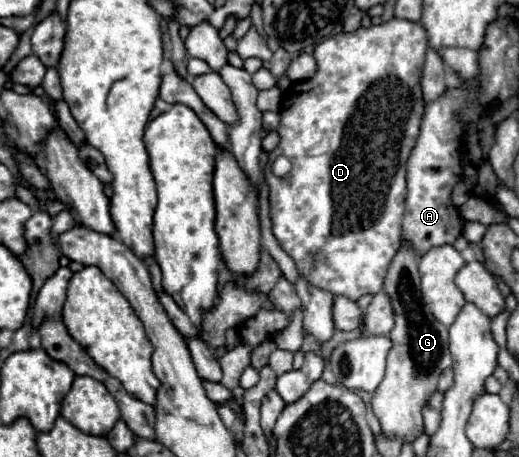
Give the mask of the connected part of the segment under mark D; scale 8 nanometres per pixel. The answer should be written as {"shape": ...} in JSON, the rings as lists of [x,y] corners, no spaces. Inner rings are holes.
{"shape":[[[392,18],[386,24],[370,26],[370,28],[358,28],[352,34],[336,34],[324,42],[320,42],[314,48],[314,58],[318,62],[318,72],[304,80],[292,84],[292,88],[286,92],[282,110],[280,110],[280,144],[270,152],[270,160],[264,168],[266,182],[270,186],[270,218],[272,218],[272,230],[284,252],[296,262],[298,272],[310,280],[314,286],[320,286],[322,290],[328,290],[336,296],[348,296],[350,300],[358,300],[364,294],[376,294],[382,290],[384,276],[388,272],[390,260],[400,248],[402,240],[402,206],[406,198],[406,158],[410,156],[410,150],[414,148],[414,142],[420,134],[420,122],[424,116],[424,100],[422,100],[422,66],[424,56],[428,48],[428,34],[422,28],[420,22],[404,20],[404,18]],[[276,156],[286,156],[292,162],[292,170],[286,176],[274,176],[270,166]]]}

